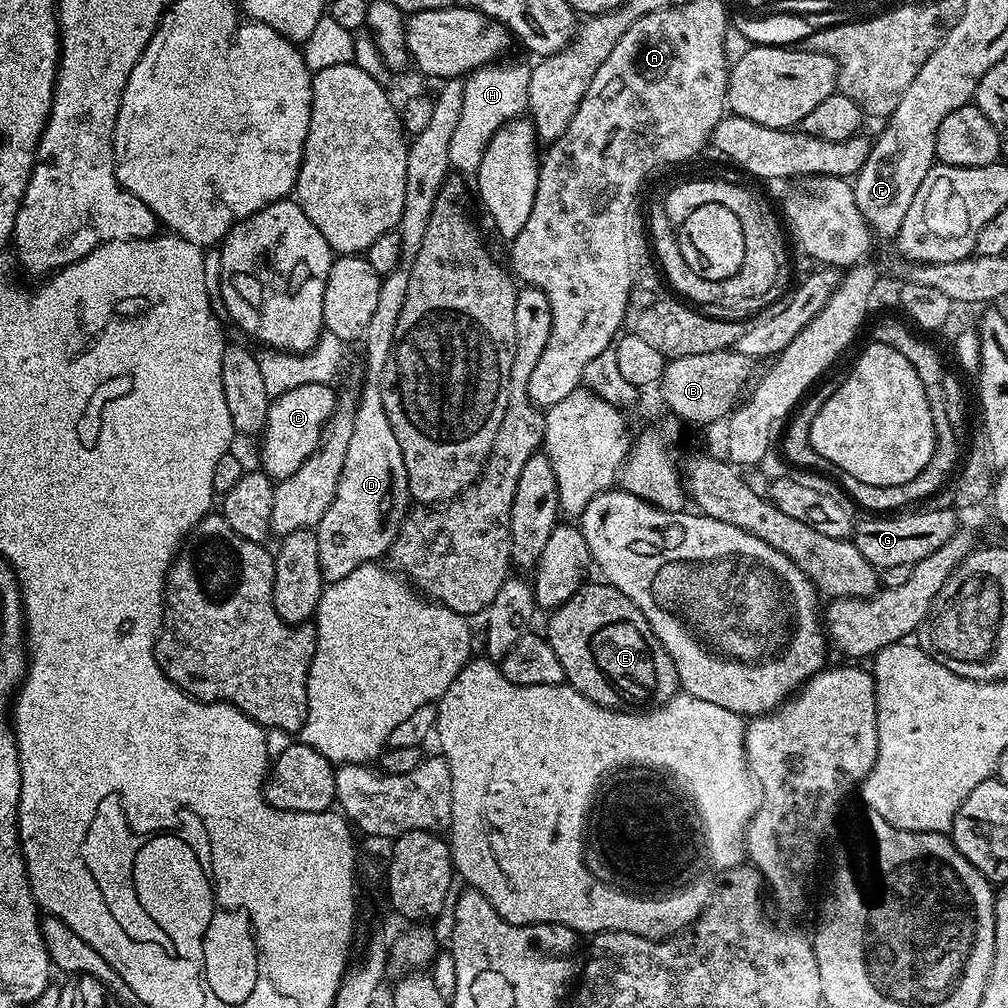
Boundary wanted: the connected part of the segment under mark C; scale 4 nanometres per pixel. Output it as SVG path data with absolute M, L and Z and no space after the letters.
M332 384L296 386L269 403L266 426L259 437L260 464L265 474L279 482L290 478L302 466L318 445L328 420L338 410L338 392Z

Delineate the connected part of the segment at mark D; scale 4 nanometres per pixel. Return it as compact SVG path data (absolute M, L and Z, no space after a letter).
M401 266L383 277L378 290L378 306L370 318L370 326L364 331L364 364L368 367L368 384L358 396L354 416L354 435L346 450L346 462L342 462L342 474L338 478L338 490L334 502L322 514L314 531L318 538L318 562L325 581L346 578L350 570L379 561L392 547L404 518L410 511L406 462L402 462L402 446L394 438L390 418L386 418L386 406L382 406L379 383L384 367L392 353L394 330L398 326L398 314L402 302L406 302L406 290L410 286L408 268Z

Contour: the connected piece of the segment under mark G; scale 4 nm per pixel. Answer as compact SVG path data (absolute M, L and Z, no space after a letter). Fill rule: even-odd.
M928 508L925 512L904 510L899 514L872 514L855 525L854 543L873 567L883 570L890 566L917 564L922 558L934 554L958 531L956 516L948 508Z

